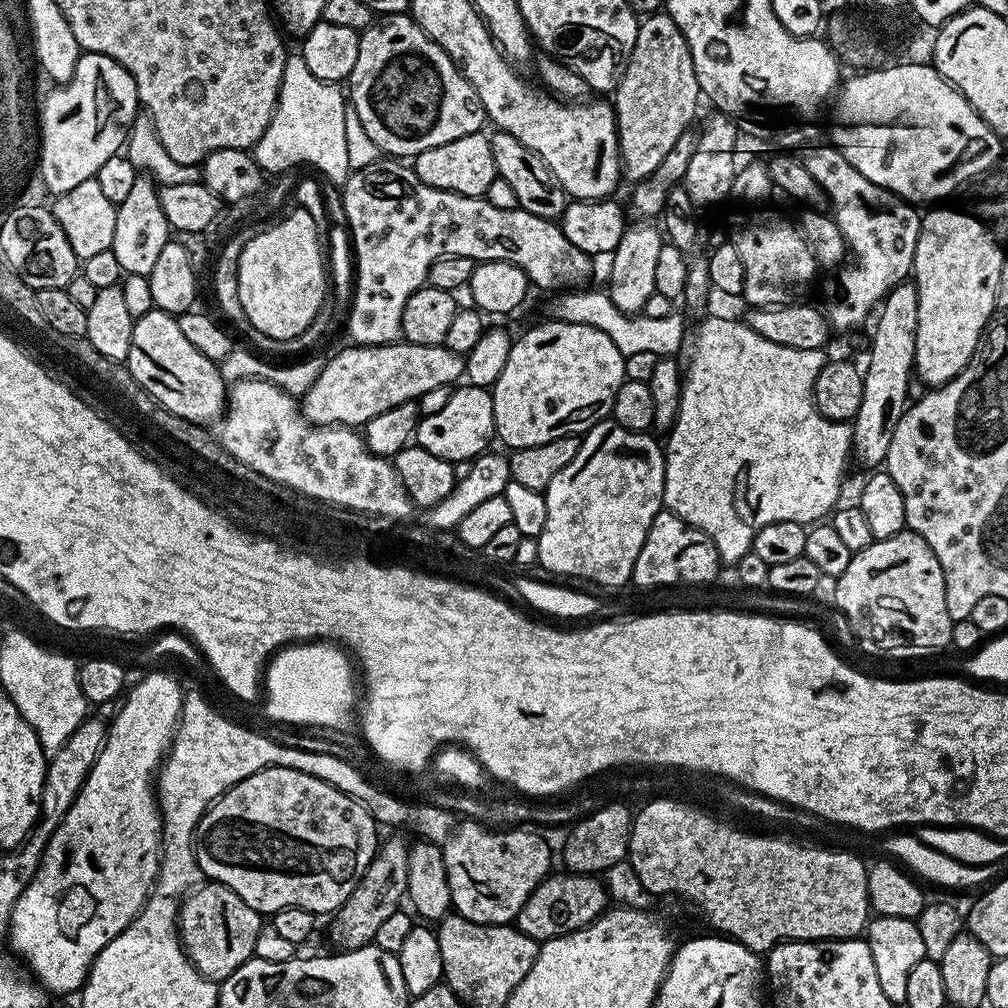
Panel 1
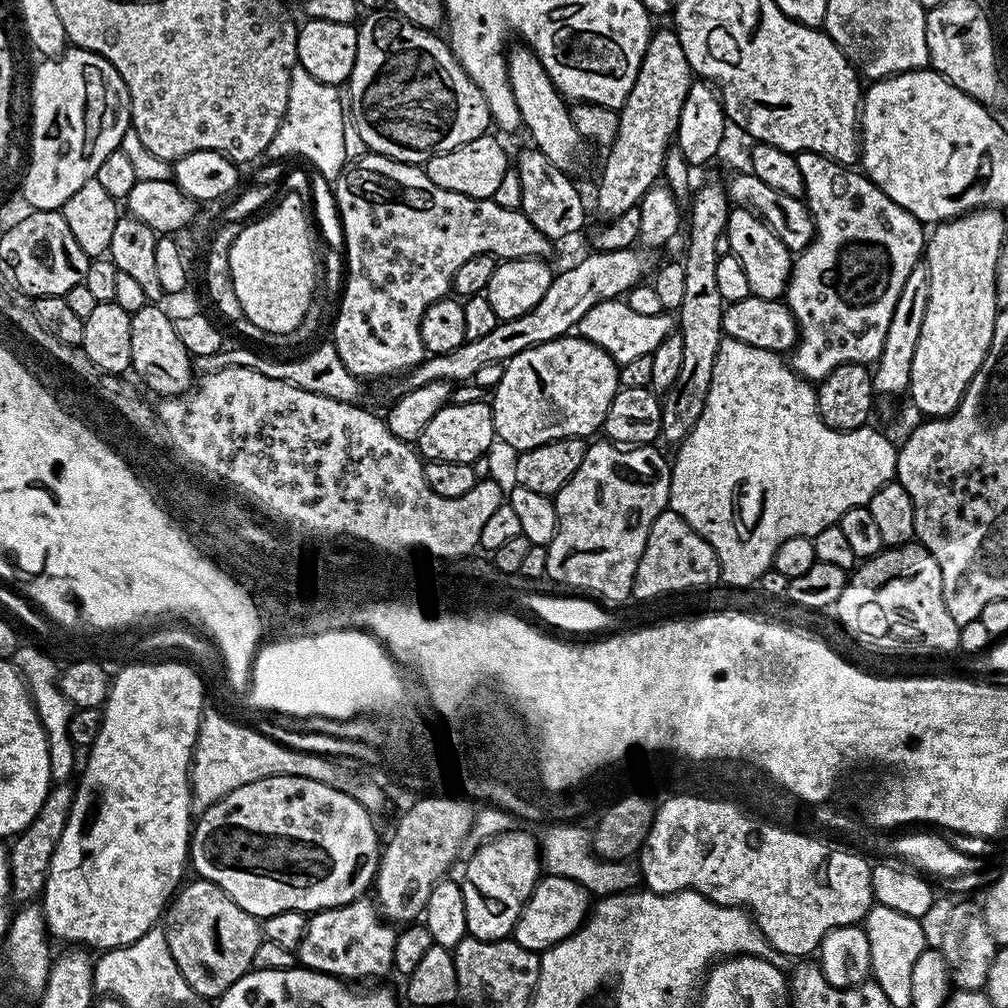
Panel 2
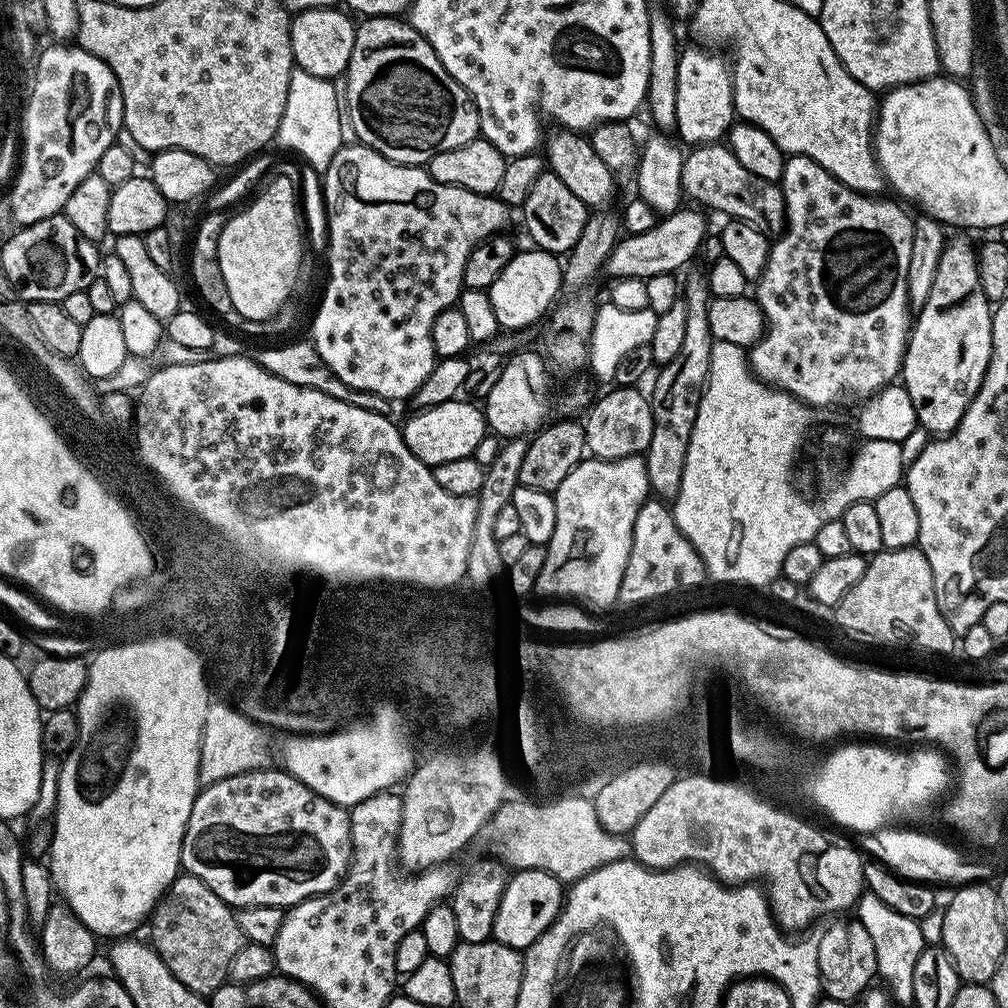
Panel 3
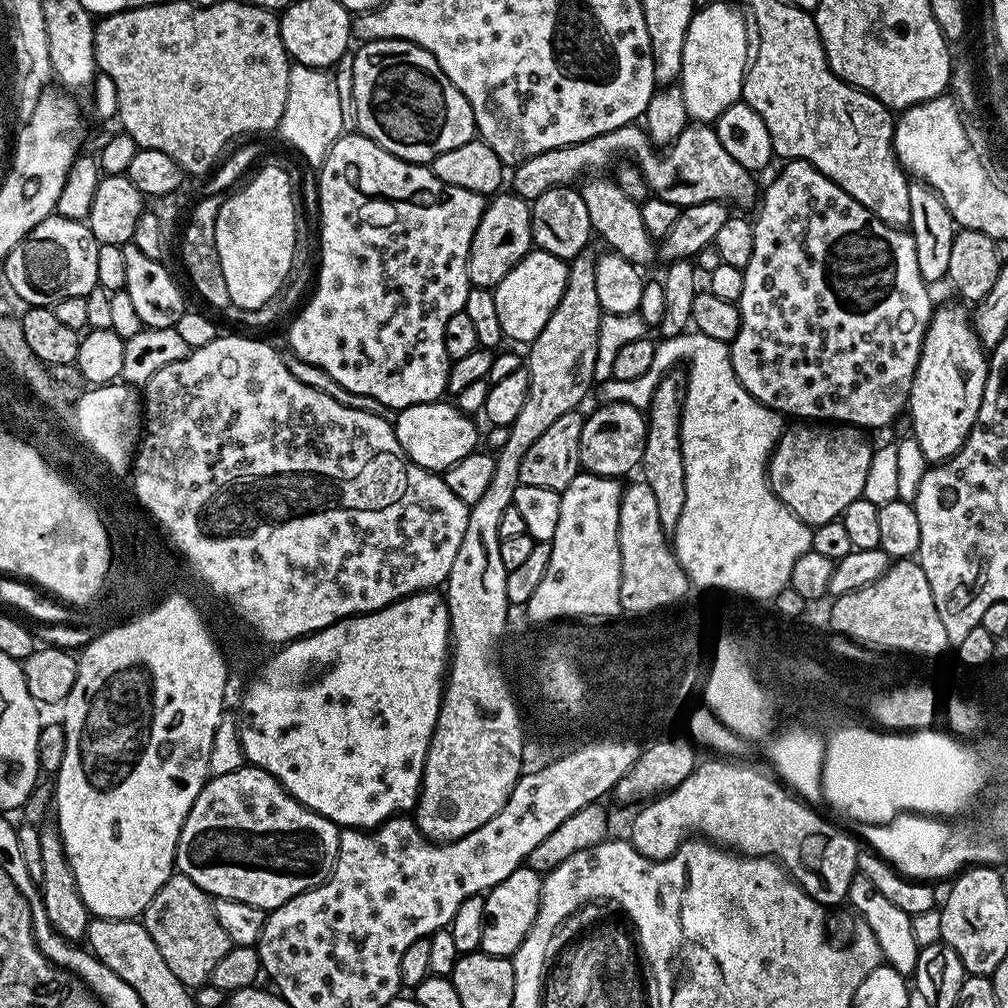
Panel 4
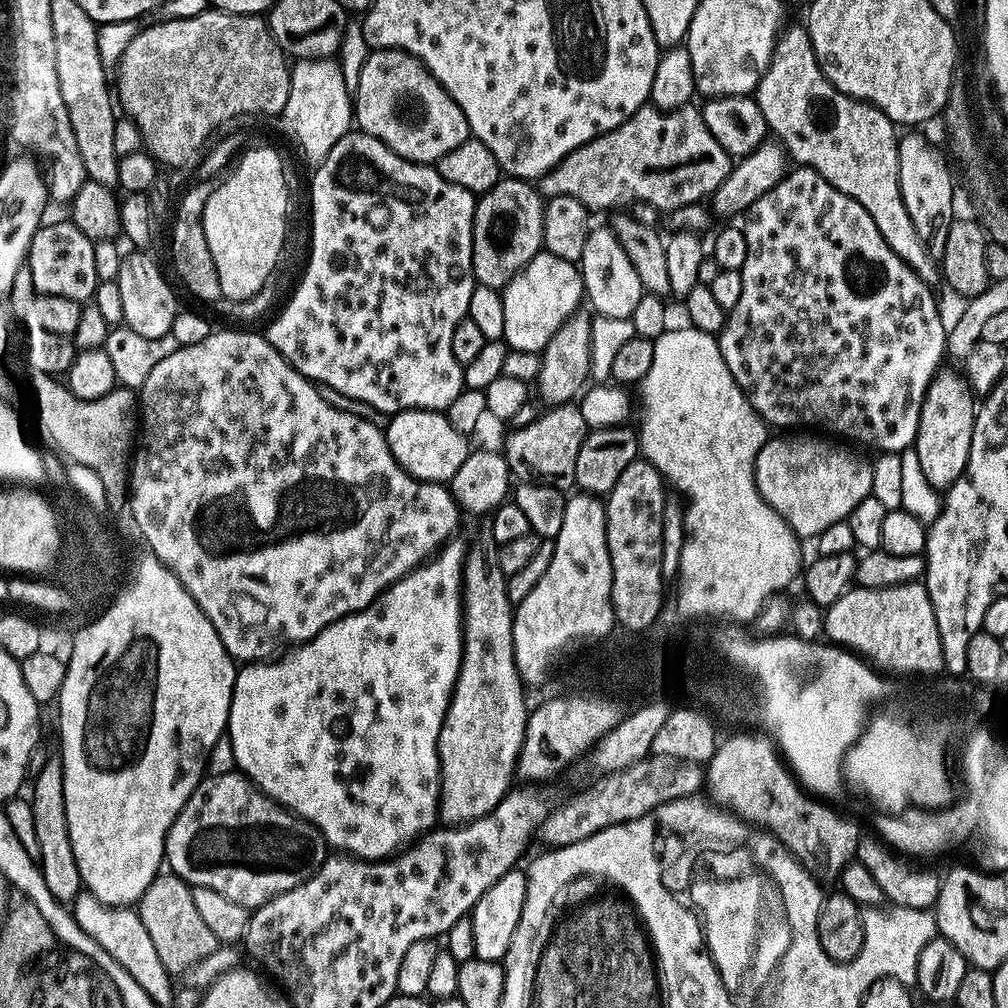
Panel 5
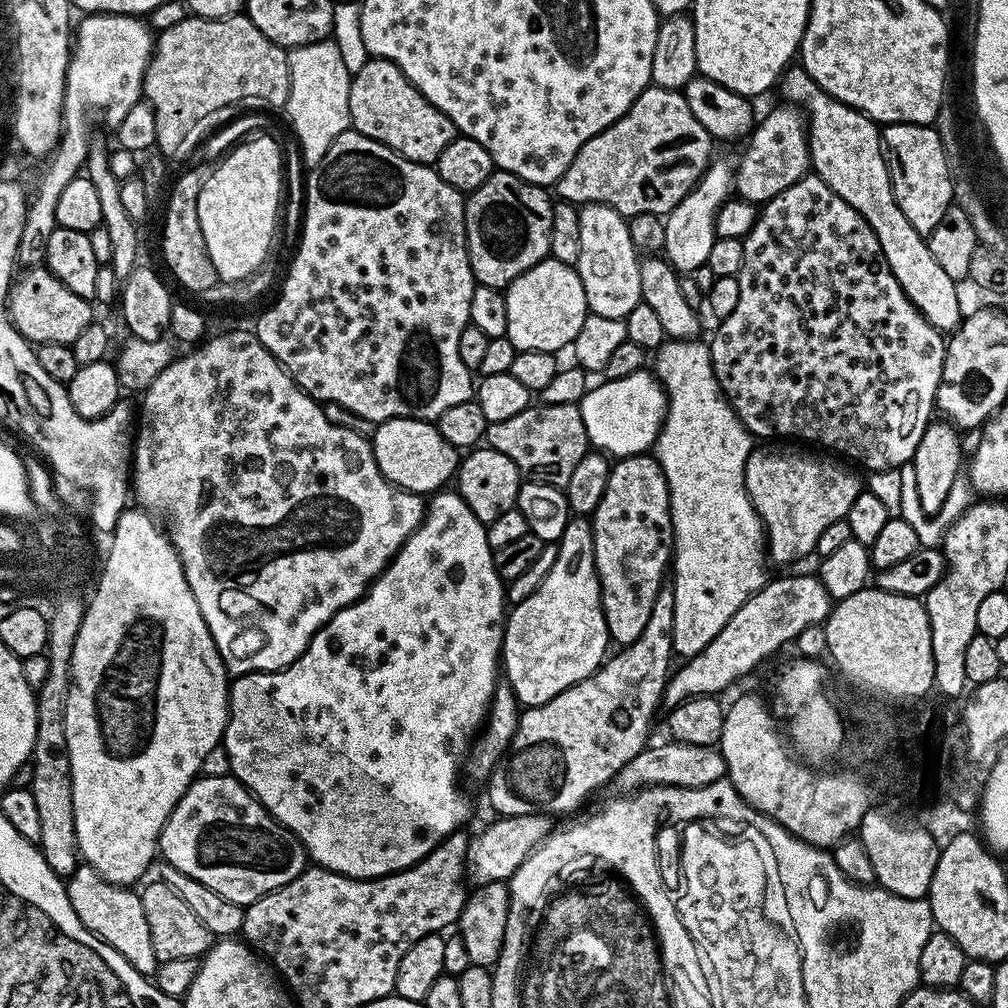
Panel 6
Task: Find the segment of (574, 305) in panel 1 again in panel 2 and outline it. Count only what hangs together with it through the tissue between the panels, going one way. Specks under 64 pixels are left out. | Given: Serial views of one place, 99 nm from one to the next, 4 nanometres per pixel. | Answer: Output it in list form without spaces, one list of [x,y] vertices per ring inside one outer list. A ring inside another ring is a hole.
[[[617,298],[590,306],[590,310],[586,310],[586,314],[582,314],[582,318],[576,323],[575,331],[584,339],[594,342],[594,346],[606,350],[606,354],[610,354],[617,365],[622,365],[634,362],[634,358],[651,356],[653,350],[673,331],[674,320],[668,316],[671,315],[664,312],[638,314],[635,310],[630,310],[623,299]]]

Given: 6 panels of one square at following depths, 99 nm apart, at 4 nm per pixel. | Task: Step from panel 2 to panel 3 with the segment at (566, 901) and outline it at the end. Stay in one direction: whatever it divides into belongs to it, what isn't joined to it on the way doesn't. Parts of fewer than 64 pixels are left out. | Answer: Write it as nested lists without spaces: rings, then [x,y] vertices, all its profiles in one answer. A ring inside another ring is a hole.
[[[522,869],[513,871],[508,876],[508,885],[504,887],[502,902],[498,902],[498,914],[494,914],[494,926],[492,927],[491,939],[499,944],[505,944],[511,948],[521,950],[530,947],[532,943],[547,930],[558,918],[560,909],[564,907],[566,888],[554,874],[546,873],[538,869]]]

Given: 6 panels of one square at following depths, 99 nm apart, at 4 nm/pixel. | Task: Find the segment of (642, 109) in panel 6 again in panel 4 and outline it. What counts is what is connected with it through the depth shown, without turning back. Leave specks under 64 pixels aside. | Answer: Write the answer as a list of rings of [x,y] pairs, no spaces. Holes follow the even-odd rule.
[[[699,122],[689,123],[687,128],[678,134],[676,141],[667,145],[665,156],[659,156],[647,131],[635,123],[622,126],[618,130],[610,130],[601,136],[590,138],[586,142],[578,142],[570,146],[562,146],[554,150],[546,150],[542,154],[534,154],[526,158],[526,162],[515,165],[510,176],[510,188],[517,196],[529,202],[537,200],[546,190],[561,186],[572,186],[577,183],[576,176],[583,172],[596,174],[599,168],[613,163],[617,158],[631,158],[639,165],[641,174],[655,195],[666,202],[674,202],[681,210],[715,200],[727,202],[729,205],[741,204],[748,208],[757,203],[758,188],[753,173],[747,172],[718,142],[715,127]]]

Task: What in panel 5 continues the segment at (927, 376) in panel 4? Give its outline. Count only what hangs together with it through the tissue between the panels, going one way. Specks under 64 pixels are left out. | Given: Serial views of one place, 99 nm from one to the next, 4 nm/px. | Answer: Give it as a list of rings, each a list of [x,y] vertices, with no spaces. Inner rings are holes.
[[[941,370],[930,382],[926,390],[926,398],[922,402],[922,410],[918,418],[918,434],[914,449],[918,463],[926,476],[927,482],[934,489],[946,490],[966,470],[966,458],[970,458],[970,442],[974,434],[977,401],[959,371]]]

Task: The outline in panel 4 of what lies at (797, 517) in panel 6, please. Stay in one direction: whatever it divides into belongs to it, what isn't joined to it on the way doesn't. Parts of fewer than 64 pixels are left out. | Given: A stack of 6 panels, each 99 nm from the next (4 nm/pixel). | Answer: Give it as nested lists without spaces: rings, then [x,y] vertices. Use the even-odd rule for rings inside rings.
[[[796,422],[793,426],[785,427],[780,441],[776,443],[776,448],[772,452],[772,456],[768,459],[768,484],[772,488],[772,492],[779,498],[782,503],[793,512],[798,519],[804,524],[815,526],[825,524],[831,520],[839,520],[843,517],[846,506],[850,506],[850,502],[861,499],[864,495],[864,487],[866,486],[866,478],[870,474],[870,466],[872,465],[872,454],[874,451],[873,445],[868,445],[868,440],[863,431],[851,426],[829,426],[824,422]]]

